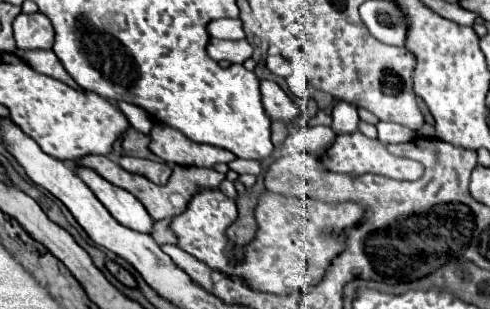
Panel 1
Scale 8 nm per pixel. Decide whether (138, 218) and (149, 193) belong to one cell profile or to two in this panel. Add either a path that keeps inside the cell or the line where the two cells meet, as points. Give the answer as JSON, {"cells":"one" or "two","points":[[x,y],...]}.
{"cells":"two","points":[[98,174],[111,182],[111,184],[115,184],[115,186],[134,194],[135,198],[143,204],[145,210],[147,210],[149,216],[154,221]]}

